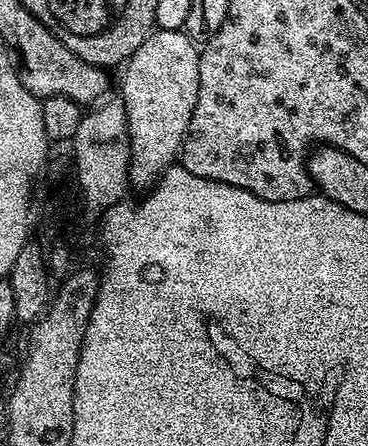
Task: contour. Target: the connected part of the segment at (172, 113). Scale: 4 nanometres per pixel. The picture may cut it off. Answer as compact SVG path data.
M157 29L150 32L149 37L144 41L144 45L140 45L140 49L136 49L136 53L132 53L132 57L126 60L122 75L122 88L120 94L122 97L122 104L126 110L126 124L128 125L128 137L130 138L130 186L137 189L149 189L157 183L169 167L175 166L176 160L179 158L182 142L188 133L188 125L192 121L192 109L196 109L196 97L200 89L200 61L198 60L200 54L199 44L195 43L185 30L181 31L159 31Z

